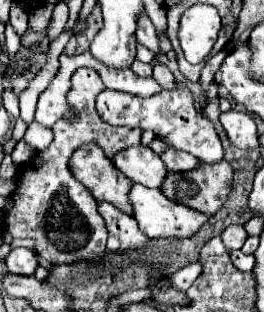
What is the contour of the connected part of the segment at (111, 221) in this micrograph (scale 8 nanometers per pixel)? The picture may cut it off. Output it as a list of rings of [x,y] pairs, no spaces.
[[[106,201],[98,203],[98,211],[106,221],[106,229],[108,229],[106,249],[110,253],[138,251],[138,249],[142,249],[144,245],[150,243],[150,239],[138,229],[134,217],[120,213],[114,205],[108,205]]]

